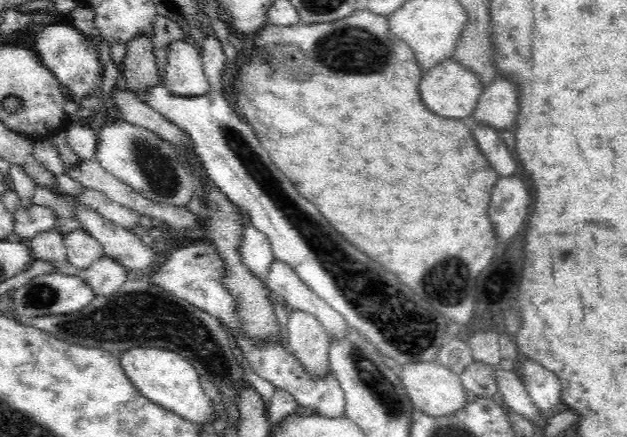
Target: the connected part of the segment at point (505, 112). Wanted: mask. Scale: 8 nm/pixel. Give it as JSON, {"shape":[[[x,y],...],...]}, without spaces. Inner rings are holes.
{"shape":[[[501,74],[483,87],[477,107],[472,113],[477,123],[488,125],[499,131],[513,128],[515,117],[519,113],[517,107],[517,91],[511,80]]]}

